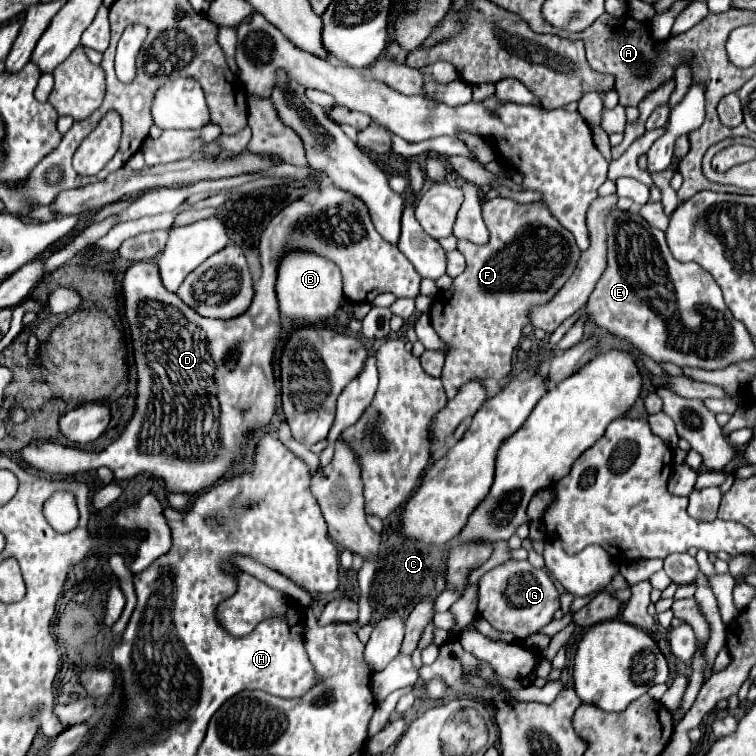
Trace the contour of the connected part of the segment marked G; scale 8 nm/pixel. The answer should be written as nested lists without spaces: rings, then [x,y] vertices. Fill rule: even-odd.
[[[509,560],[485,572],[479,580],[479,614],[499,632],[509,632],[517,638],[537,634],[553,620],[559,608],[559,592],[547,570],[537,570],[529,560]]]

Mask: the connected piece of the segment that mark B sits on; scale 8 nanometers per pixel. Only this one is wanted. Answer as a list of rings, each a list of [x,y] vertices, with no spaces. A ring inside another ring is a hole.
[[[285,252],[285,256],[281,256],[281,264],[277,270],[275,292],[279,300],[279,310],[287,320],[291,320],[293,324],[317,324],[319,320],[333,316],[341,304],[341,272],[331,260],[325,260],[315,252]]]

